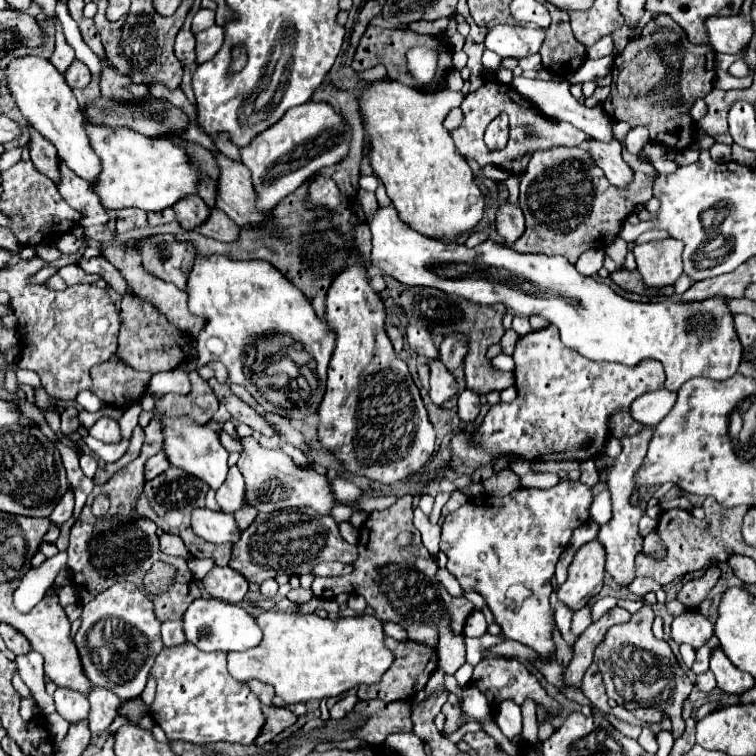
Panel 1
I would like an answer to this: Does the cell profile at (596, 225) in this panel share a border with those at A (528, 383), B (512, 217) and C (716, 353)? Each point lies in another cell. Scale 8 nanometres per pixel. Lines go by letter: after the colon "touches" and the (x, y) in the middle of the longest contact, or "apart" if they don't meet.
A: apart
B: touches (524, 223)
C: touches (543, 254)

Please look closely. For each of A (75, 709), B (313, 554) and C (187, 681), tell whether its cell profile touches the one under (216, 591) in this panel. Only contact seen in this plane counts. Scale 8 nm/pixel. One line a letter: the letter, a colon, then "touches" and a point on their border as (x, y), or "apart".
A: apart
B: touches (238, 573)
C: apart

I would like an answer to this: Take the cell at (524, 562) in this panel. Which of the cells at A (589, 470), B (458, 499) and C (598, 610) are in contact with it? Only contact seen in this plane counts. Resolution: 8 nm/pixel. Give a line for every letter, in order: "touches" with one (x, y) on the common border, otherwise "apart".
A: touches (585, 483)
B: touches (454, 510)
C: apart

